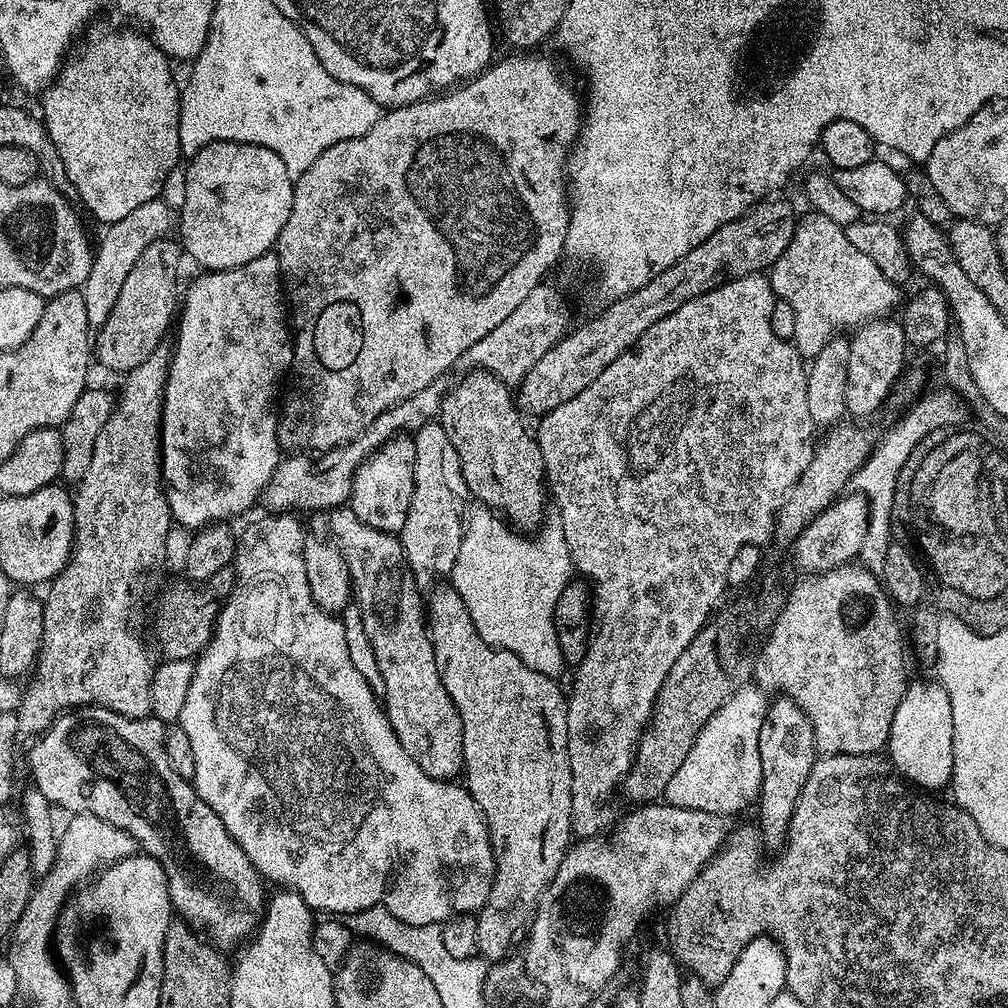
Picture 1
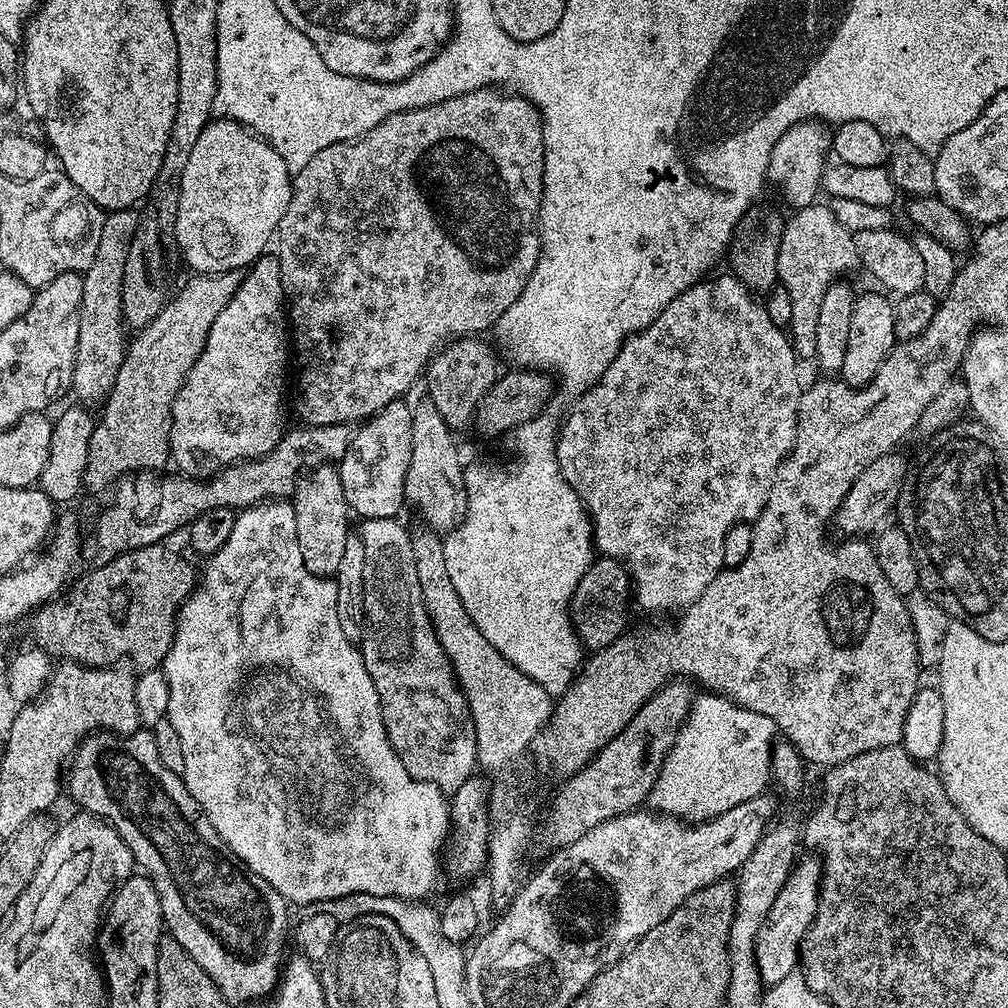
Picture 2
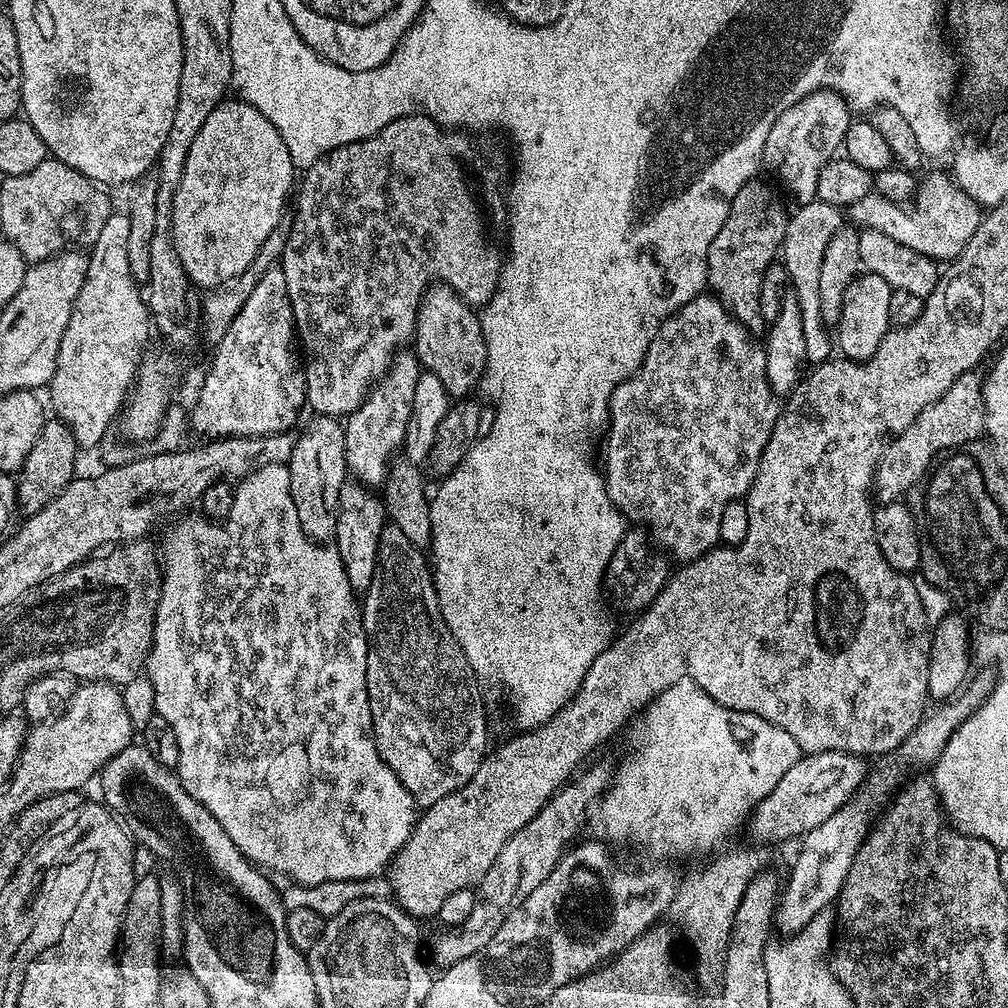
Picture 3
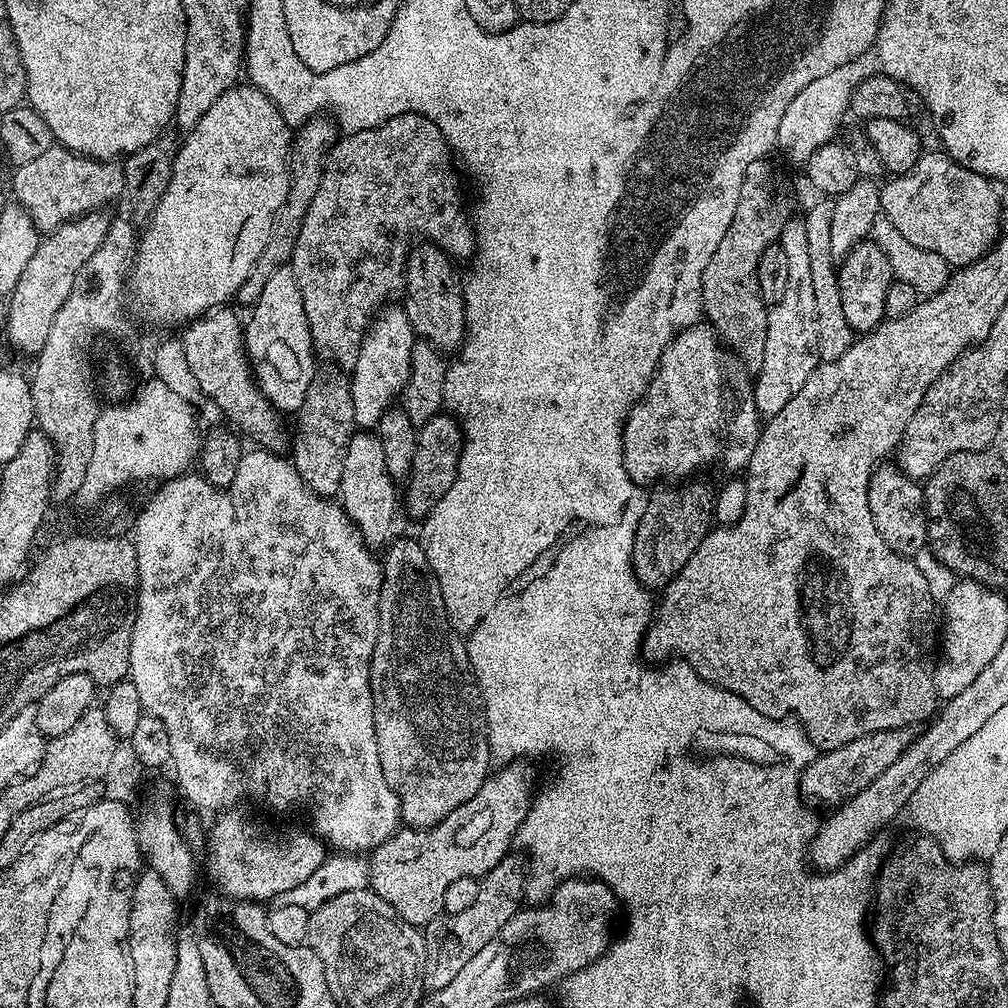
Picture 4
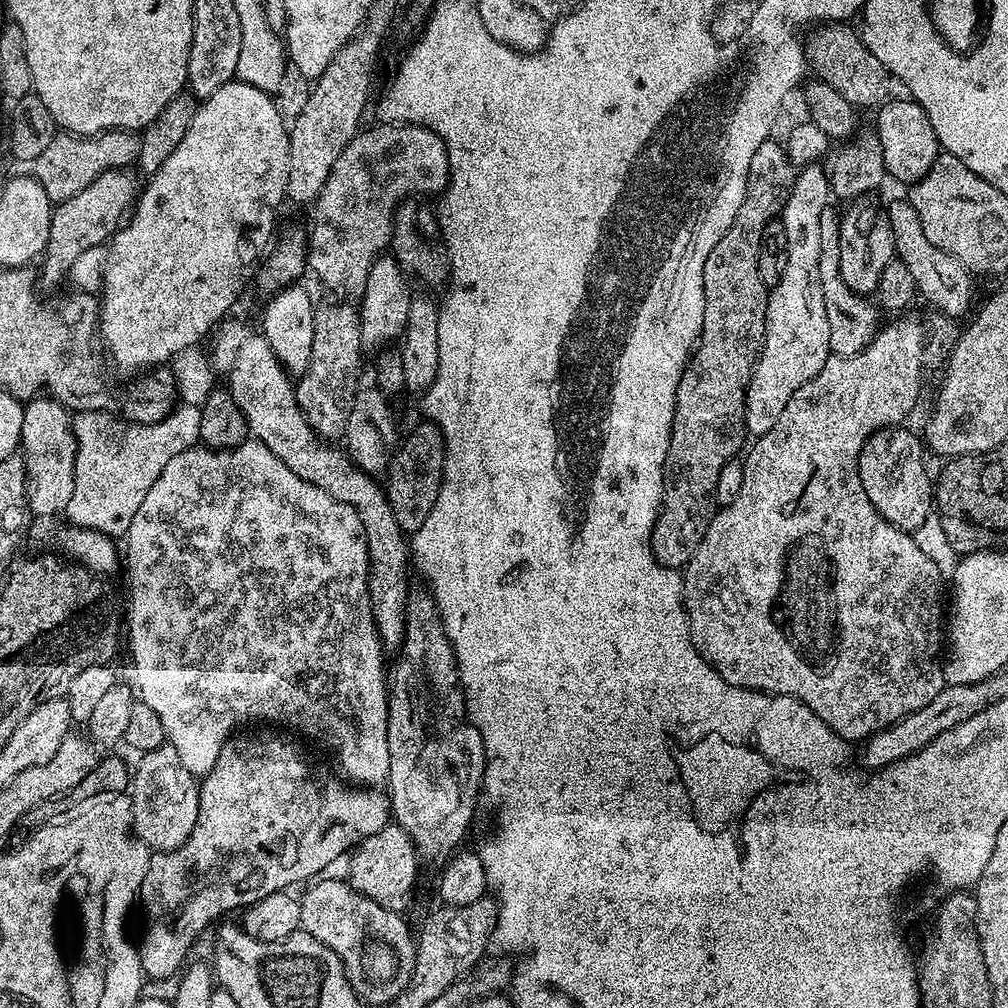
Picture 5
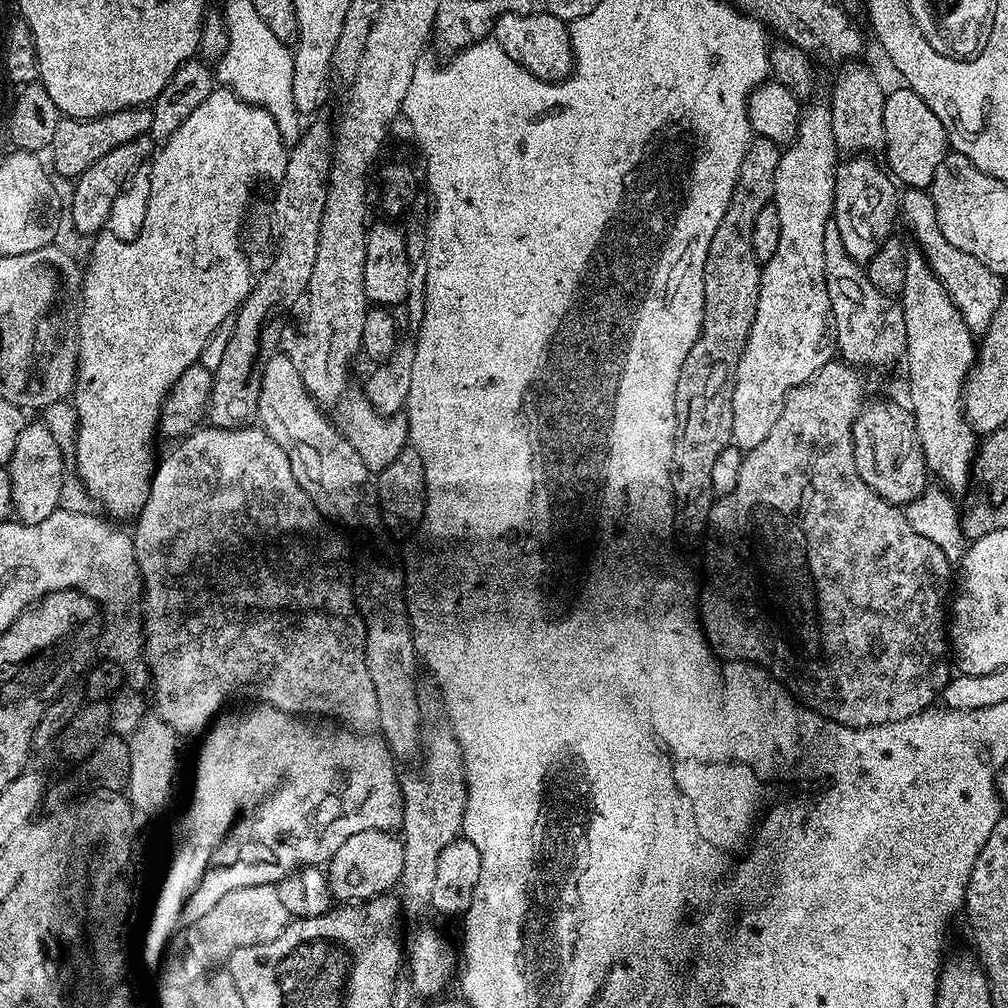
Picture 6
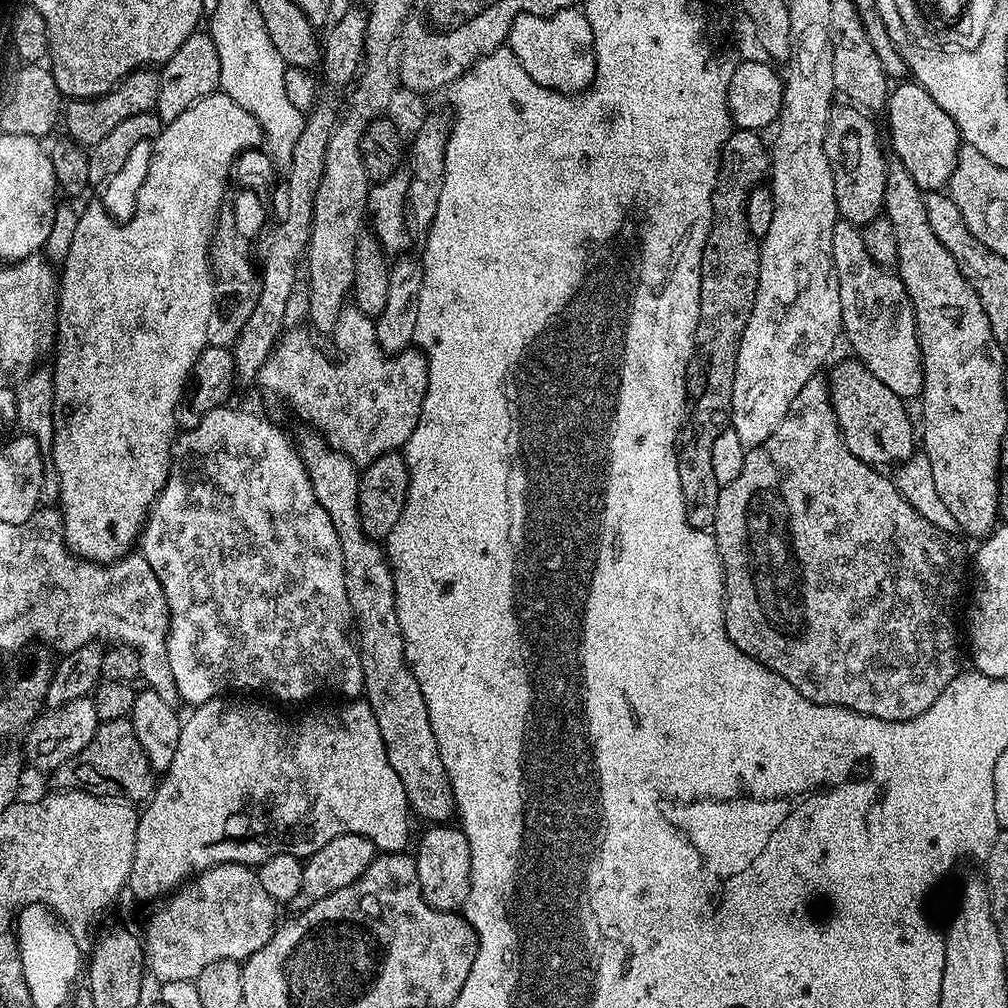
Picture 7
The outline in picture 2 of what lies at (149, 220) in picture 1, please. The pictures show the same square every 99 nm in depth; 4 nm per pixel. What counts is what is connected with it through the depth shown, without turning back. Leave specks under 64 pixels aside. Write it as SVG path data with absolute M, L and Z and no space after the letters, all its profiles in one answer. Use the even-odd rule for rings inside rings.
M135 207L119 208L104 217L102 238L98 241L98 254L87 272L83 273L82 306L78 326L78 350L74 362L71 391L76 392L77 401L103 401L114 386L114 378L124 361L126 351L126 325L122 314L122 270L126 270L126 254L130 242L142 222Z

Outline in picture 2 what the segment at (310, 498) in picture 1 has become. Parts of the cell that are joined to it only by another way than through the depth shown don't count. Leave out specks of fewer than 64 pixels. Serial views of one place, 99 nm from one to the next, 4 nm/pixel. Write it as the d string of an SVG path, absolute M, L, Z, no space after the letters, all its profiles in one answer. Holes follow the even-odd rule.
M341 425L299 427L293 432L292 429L285 431L278 446L274 446L274 450L264 456L221 467L214 476L160 476L164 474L145 470L121 479L111 493L112 501L96 520L96 540L100 543L101 550L108 552L107 554L119 554L167 541L167 536L174 535L179 528L180 531L187 529L192 520L198 518L198 514L206 514L206 510L243 510L253 504L291 497L305 473L325 462L339 461L346 447L345 429Z

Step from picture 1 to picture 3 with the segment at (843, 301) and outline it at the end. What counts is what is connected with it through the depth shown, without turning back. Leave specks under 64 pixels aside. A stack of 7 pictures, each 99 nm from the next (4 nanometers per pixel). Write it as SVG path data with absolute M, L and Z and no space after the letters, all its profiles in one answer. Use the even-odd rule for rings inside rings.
M818 199L801 203L796 209L797 212L793 211L788 217L782 263L788 272L791 291L798 298L798 306L802 310L802 330L806 333L806 361L815 366L824 363L834 352L834 340L822 318L818 302L818 277L822 270L822 256L826 254L826 246L842 226L842 212L830 202Z

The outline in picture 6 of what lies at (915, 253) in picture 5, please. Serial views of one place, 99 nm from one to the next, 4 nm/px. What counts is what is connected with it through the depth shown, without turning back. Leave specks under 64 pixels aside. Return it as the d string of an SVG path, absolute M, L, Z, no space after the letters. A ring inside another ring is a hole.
M905 187L900 192L900 216L908 224L912 224L912 232L916 235L919 251L928 258L928 263L940 277L944 287L952 296L954 306L959 310L961 318L974 334L983 334L990 326L994 314L998 310L998 302L1002 302L1002 294L1006 290L1001 273L991 272L986 265L978 262L970 254L966 254L952 246L942 234L942 226L938 226L938 214L934 210L931 191L922 188Z

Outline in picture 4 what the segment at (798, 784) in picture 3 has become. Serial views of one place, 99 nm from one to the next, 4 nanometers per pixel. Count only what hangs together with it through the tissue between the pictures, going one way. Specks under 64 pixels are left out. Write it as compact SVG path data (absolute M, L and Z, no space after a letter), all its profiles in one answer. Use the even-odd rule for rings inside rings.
M911 727L878 730L862 738L854 738L854 742L846 742L846 746L841 748L821 751L800 776L801 793L809 801L821 800L824 804L839 806L851 796L857 796L862 790L866 790L866 786L870 786L870 782L874 782L878 774L884 773L897 758L902 758L913 739Z

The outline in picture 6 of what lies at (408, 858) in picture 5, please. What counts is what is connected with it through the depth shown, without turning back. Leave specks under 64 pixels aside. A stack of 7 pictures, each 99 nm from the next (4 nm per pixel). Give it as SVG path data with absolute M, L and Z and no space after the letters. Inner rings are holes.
M362 830L362 834L353 834L338 846L338 850L334 850L326 865L328 889L340 902L363 902L371 896L391 893L392 887L400 884L403 849L403 839L391 832Z

